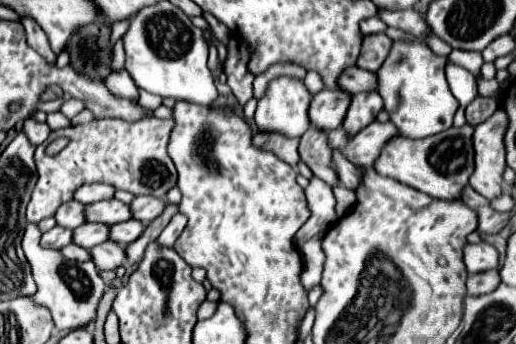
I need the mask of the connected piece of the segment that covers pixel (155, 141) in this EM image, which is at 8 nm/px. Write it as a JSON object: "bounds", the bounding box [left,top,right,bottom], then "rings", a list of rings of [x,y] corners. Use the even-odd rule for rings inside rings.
{"bounds":[27,118,177,222],"rings":[[[105,118],[51,132],[49,138],[35,150],[39,178],[31,194],[31,202],[27,206],[27,220],[39,222],[43,218],[55,216],[55,210],[63,202],[73,200],[75,190],[79,186],[95,182],[111,184],[117,190],[127,190],[135,196],[151,194],[157,198],[165,198],[165,194],[177,184],[175,164],[167,154],[167,142],[173,128],[173,120],[147,118],[141,122],[125,122],[119,118]],[[59,136],[71,138],[69,146],[55,156],[47,156],[45,148]]]}

